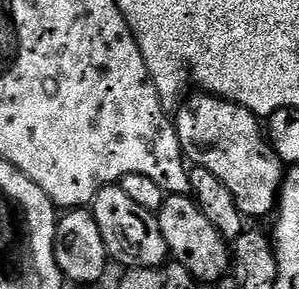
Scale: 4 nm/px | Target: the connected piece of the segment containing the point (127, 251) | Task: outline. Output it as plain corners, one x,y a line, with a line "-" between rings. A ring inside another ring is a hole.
122,185
101,188
89,210
97,221
97,229
101,229
101,241
105,241
108,256
114,262
116,259
121,265
120,268
162,268
168,262
169,252
165,237
161,233
158,214
134,203
126,195

